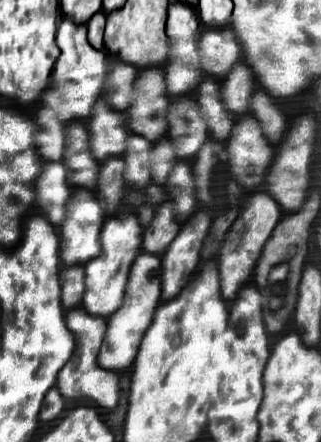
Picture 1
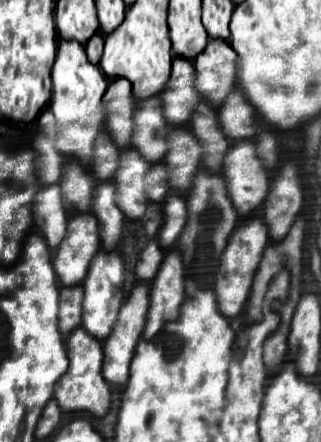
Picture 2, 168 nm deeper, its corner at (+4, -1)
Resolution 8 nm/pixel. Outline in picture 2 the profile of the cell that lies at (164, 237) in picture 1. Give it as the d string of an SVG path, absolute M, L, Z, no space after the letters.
M149 240L147 246L143 248L141 256L139 256L139 262L137 262L137 268L135 268L135 274L139 280L143 282L151 282L155 272L159 270L159 264L165 256L165 250L159 246L157 240Z

